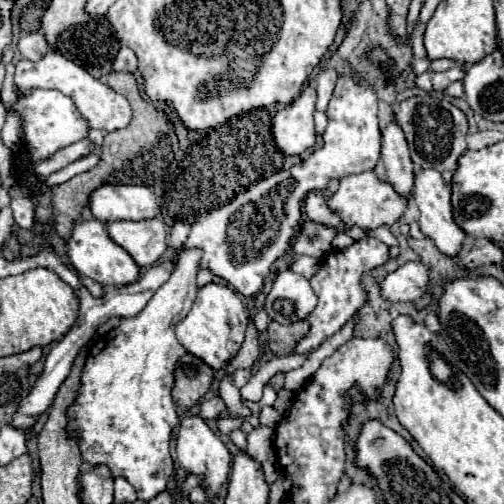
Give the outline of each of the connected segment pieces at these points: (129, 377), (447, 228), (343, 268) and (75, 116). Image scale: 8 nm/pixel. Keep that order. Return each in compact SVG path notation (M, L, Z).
M184 248L184 252L176 260L176 268L170 280L156 290L146 308L134 318L122 318L118 328L96 340L86 360L82 388L76 402L68 410L68 426L72 428L72 434L82 436L82 458L92 466L106 464L114 478L124 476L136 488L138 500L142 502L148 502L150 498L160 494L174 476L174 462L170 458L170 438L174 428L178 426L176 402L172 400L174 366L186 354L184 346L176 340L176 324L186 318L196 300L196 274L200 256L202 252L198 252L198 248Z
M422 170L418 176L416 176L416 182L414 182L414 192L412 192L416 204L418 204L418 210L420 210L420 218L418 218L418 224L420 224L420 230L430 238L434 240L436 248L444 254L444 256L458 256L464 248L464 238L466 238L466 232L456 224L454 216L452 216L452 202L450 202L450 188L442 182L442 176L434 170Z
M374 236L360 238L346 250L328 252L328 256L322 260L320 270L310 278L310 284L318 296L318 306L306 318L310 322L310 332L298 342L294 352L306 354L306 352L318 348L326 338L336 334L366 304L368 292L362 286L362 276L366 272L372 272L372 270L384 266L388 260L390 260L390 248L386 244L382 244L380 240L376 240Z
M30 90L18 92L12 110L22 118L22 134L20 134L20 152L30 162L42 162L54 156L58 150L78 142L88 136L88 122L76 108L74 100L58 90Z

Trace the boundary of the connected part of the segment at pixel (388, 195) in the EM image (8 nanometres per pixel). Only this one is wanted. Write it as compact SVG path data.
M366 170L366 172L342 178L338 192L326 202L348 226L360 226L366 230L376 230L382 224L392 226L394 222L400 220L400 216L408 208L408 196L396 194L392 184L386 180L380 180L374 170Z

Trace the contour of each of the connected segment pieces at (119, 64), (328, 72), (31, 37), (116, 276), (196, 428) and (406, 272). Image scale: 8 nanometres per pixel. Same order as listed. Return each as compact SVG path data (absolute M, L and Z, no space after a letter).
M120 48L116 60L114 60L114 70L116 72L136 72L138 68L138 58L130 48Z
M326 68L318 74L318 102L316 102L316 110L326 110L328 102L332 98L334 92L334 84L338 80L338 72L334 68Z
M32 32L32 34L26 34L20 38L18 50L26 60L38 62L40 58L44 58L50 52L50 46L48 46L46 38L42 36L42 32Z
M100 220L76 222L66 246L68 246L70 262L74 264L76 272L100 282L102 286L128 286L128 284L136 282L140 276L140 266L134 262L134 258L122 246L118 246L108 236L108 230Z
M186 416L180 422L180 430L176 436L176 450L178 450L178 462L188 474L204 474L206 476L204 482L210 486L208 498L218 496L222 484L226 482L226 478L230 474L230 462L232 462L232 456L230 456L228 448L224 446L224 442L220 440L218 430L210 428L208 422L200 416Z
M408 262L382 282L382 296L392 302L418 302L428 292L430 268L422 262Z

